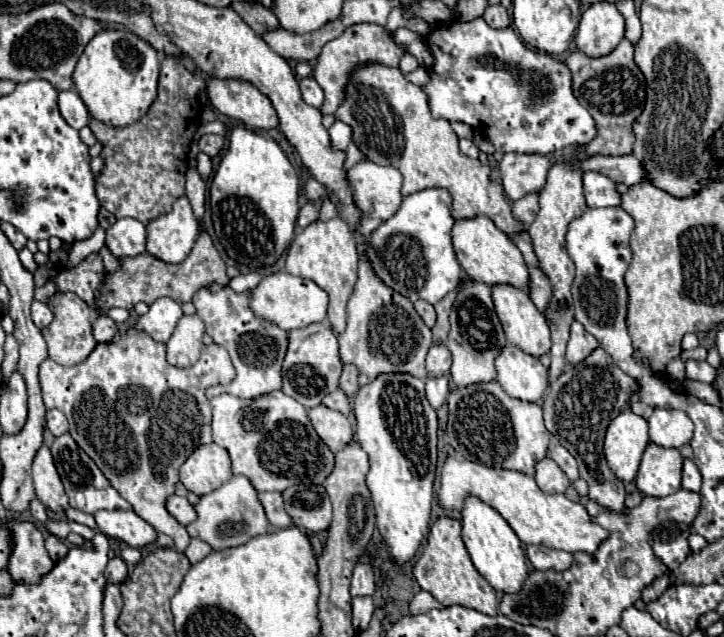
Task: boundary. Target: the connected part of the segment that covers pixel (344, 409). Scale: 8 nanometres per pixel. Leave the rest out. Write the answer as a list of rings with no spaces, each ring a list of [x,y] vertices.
[[[334,390],[334,394],[326,394],[326,398],[322,400],[322,404],[328,406],[328,408],[332,408],[332,410],[342,412],[344,416],[348,416],[348,412],[350,412],[350,402],[344,396],[342,390]]]

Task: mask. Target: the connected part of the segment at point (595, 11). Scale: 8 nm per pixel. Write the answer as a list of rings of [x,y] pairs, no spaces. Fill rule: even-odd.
[[[610,2],[592,4],[584,10],[576,32],[576,50],[600,58],[610,54],[624,38],[624,18]]]

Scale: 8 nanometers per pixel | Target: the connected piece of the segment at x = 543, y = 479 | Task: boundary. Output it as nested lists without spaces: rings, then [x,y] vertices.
[[[544,458],[540,462],[536,462],[536,476],[534,476],[538,488],[546,494],[554,494],[554,492],[566,492],[568,488],[568,478],[566,474],[562,474],[560,466],[552,460],[552,458]]]

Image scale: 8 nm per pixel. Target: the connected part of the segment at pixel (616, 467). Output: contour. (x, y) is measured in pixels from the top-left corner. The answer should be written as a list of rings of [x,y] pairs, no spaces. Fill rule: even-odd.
[[[632,410],[620,412],[610,422],[604,440],[610,470],[624,482],[634,480],[648,442],[648,422]]]

